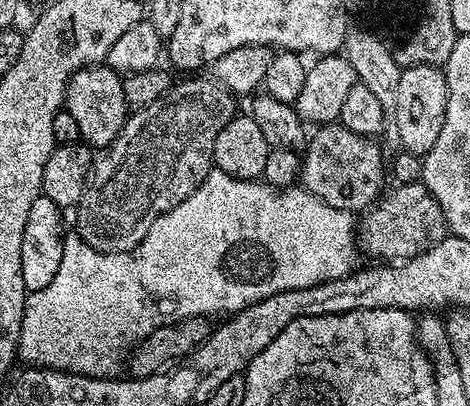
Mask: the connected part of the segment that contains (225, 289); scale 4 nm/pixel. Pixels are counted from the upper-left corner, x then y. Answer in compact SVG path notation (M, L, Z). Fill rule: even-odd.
M213 168L206 176L206 180L202 180L198 189L190 196L186 196L186 200L182 200L182 204L170 208L162 216L158 216L158 220L154 220L142 244L138 244L127 254L103 254L90 248L80 239L79 234L69 233L62 248L62 264L58 264L58 273L54 275L54 280L50 280L46 288L31 291L26 300L18 354L23 361L25 358L28 361L25 363L32 368L47 368L70 374L87 374L90 378L103 378L113 373L112 350L120 350L123 346L128 348L139 343L141 338L154 332L157 326L169 326L172 322L180 322L184 318L202 318L213 316L212 314L231 316L238 310L245 310L247 306L258 304L258 300L266 300L266 296L275 296L278 292L290 292L292 288L310 288L328 280L345 278L357 265L356 254L358 255L358 234L354 229L353 211L339 210L319 202L313 194L309 194L303 188L277 188L263 180L235 178Z

